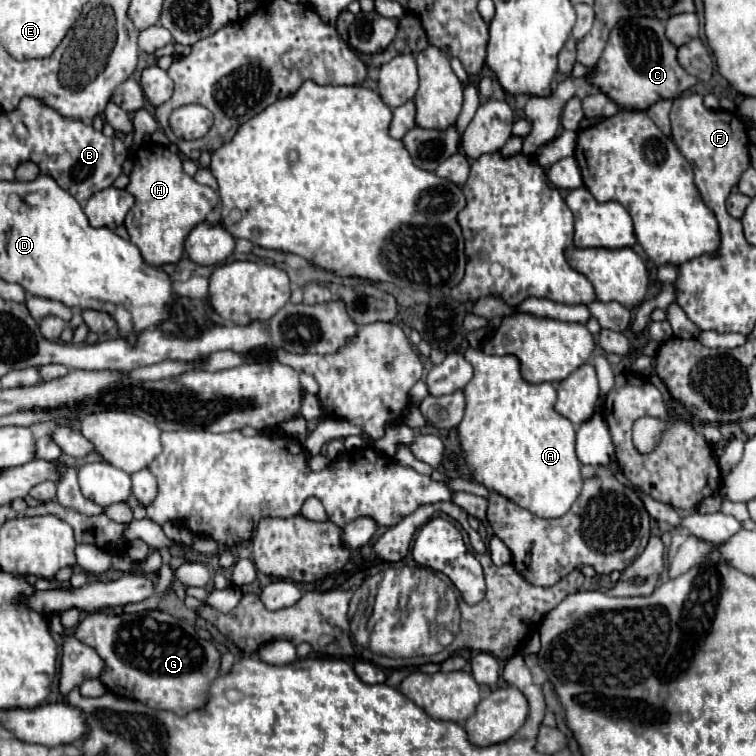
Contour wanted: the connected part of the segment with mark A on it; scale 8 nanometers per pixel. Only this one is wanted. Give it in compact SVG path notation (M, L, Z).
M468 347L464 359L474 367L474 377L464 387L466 413L458 425L460 447L472 469L472 477L494 489L496 493L516 501L516 505L536 513L538 517L562 517L578 499L582 489L580 461L574 451L574 425L554 411L556 389L552 383L532 385L520 375L520 361L514 355L486 355L480 349Z

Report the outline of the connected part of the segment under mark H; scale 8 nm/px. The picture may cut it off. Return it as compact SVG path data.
M150 143L150 149L140 147L136 151L126 191L136 197L136 205L128 213L124 225L130 233L130 241L140 249L142 259L152 267L178 263L184 255L184 241L188 233L198 223L206 221L206 215L220 201L214 189L196 183L194 177L184 173L182 159L176 153L156 143Z

